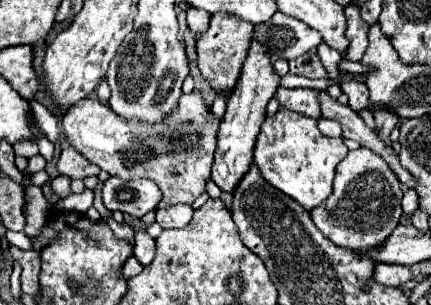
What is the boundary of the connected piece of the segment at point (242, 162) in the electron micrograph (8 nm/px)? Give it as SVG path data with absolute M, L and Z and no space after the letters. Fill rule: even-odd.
M252 39L248 55L242 63L240 77L228 97L226 115L220 125L218 133L218 149L214 153L214 165L212 165L212 181L226 193L234 193L236 185L242 181L242 177L248 173L254 153L254 141L260 131L260 125L266 117L266 105L274 97L276 89L280 87L280 77L274 69L274 61L268 55L268 45L262 45L260 41Z

